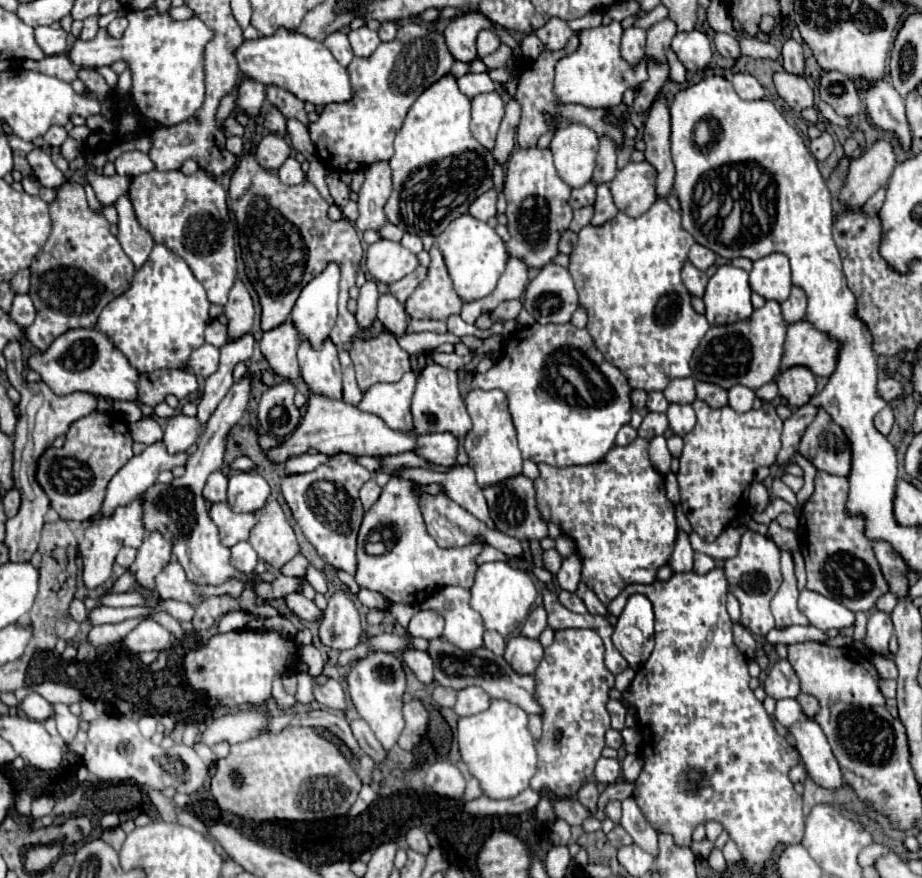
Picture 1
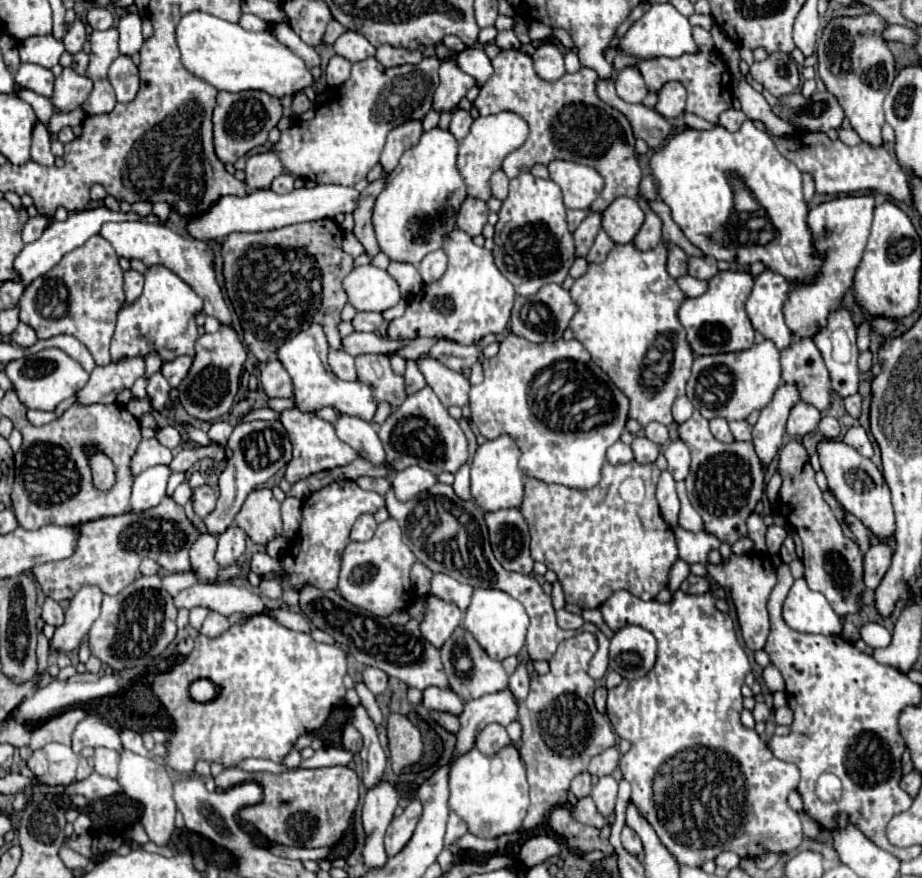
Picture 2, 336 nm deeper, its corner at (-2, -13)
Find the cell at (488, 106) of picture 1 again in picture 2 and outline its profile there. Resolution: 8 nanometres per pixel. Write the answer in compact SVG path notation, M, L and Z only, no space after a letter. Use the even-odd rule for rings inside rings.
M510 111L488 115L488 117L478 117L472 123L472 129L462 139L460 153L458 153L458 169L466 179L470 197L484 199L484 201L488 201L492 197L492 189L490 189L492 173L500 169L504 157L508 153L512 153L514 149L518 149L526 141L526 137L528 137L526 121L522 117L518 117L516 113L510 113Z

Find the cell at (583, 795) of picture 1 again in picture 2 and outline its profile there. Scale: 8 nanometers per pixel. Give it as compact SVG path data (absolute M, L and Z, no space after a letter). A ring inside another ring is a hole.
M580 773L574 781L572 781L572 787L570 791L576 795L576 799L582 799L582 797L588 797L592 793L592 781L590 781L590 773Z

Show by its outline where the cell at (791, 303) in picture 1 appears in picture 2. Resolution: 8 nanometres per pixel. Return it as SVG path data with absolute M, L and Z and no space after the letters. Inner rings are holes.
M794 337L792 343L780 351L782 379L798 385L800 399L814 405L816 409L826 409L830 405L830 377L824 359L808 337Z

